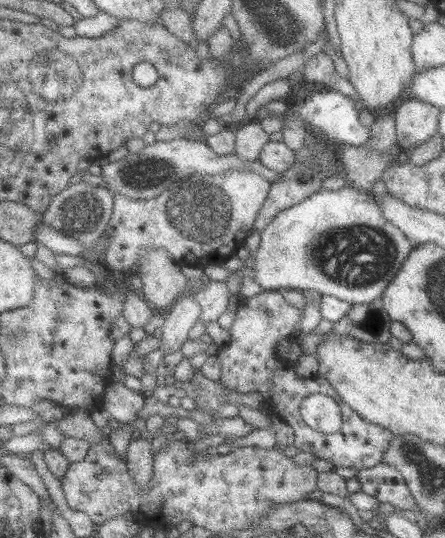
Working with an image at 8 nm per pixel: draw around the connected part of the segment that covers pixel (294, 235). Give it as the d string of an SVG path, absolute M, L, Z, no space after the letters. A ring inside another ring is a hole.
M343 186L339 190L316 190L312 196L306 197L304 201L294 204L292 207L278 212L274 219L270 220L270 225L262 230L261 243L257 252L253 254L255 258L254 272L255 282L260 285L264 291L277 289L278 291L284 290L297 290L297 291L314 291L321 293L321 295L330 295L336 297L340 302L347 302L352 304L366 304L374 301L376 297L381 297L381 293L388 286L388 283L396 276L400 270L402 263L406 257L411 253L414 245L406 238L400 230L392 225L380 211L377 206L374 194L362 193L352 187Z

